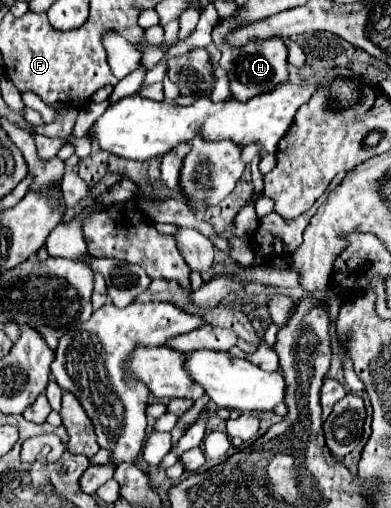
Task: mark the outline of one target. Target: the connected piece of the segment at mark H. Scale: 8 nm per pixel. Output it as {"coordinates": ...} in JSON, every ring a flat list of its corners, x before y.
{"coordinates":[[226,17,212,29,212,41,222,53,218,65,226,71,232,95,238,101,248,101,250,97,270,91,272,87,288,79,288,67,286,67,288,51,286,51,284,41,280,41,280,37,274,37,272,41,260,41,260,45,244,45,244,49,228,49,228,45,224,45,226,33,232,29,240,29,240,27,244,25,232,25,232,17]]}

